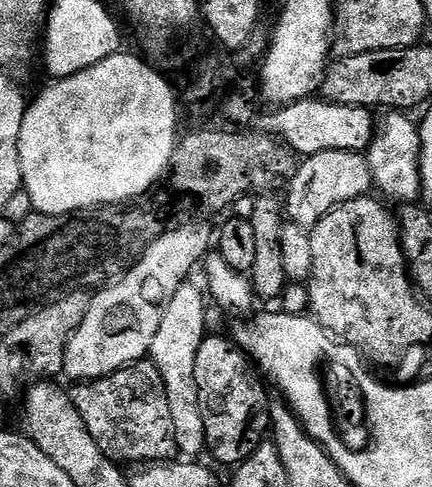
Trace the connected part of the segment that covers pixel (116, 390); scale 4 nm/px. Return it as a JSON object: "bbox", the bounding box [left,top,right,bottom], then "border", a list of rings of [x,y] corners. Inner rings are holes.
{"bbox":[72,361,178,465],"border":[[[152,361],[132,363],[102,379],[81,381],[72,388],[73,404],[95,437],[95,445],[118,465],[148,465],[178,458],[175,425],[167,401],[163,377]]]}

